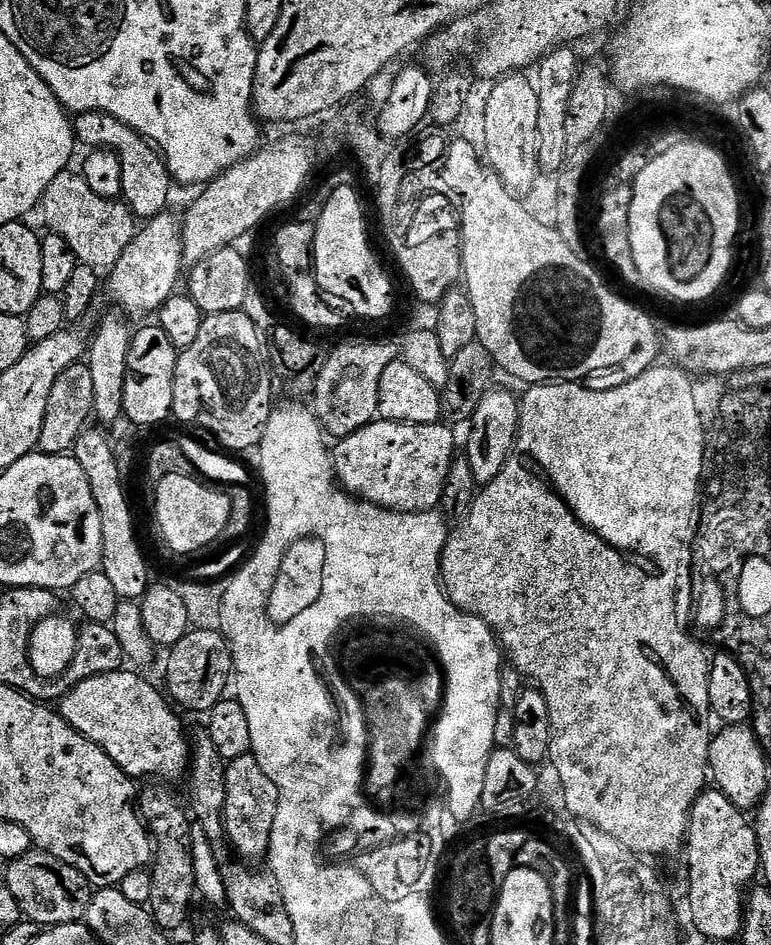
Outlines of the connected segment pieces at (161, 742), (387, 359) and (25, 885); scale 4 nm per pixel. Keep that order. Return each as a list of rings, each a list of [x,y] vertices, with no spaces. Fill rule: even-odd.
[[[126,671],[102,673],[74,685],[58,701],[60,716],[71,728],[97,744],[128,776],[141,778],[140,776],[176,776],[180,771],[183,773],[190,763],[190,740],[189,737],[184,737],[184,726],[176,717],[177,709],[169,703],[160,688],[158,690],[150,681]]]
[[[352,342],[334,349],[325,360],[314,386],[313,411],[320,421],[321,429],[336,440],[348,437],[375,421],[378,388],[386,367],[401,357],[402,348],[394,342]]]
[[[31,850],[7,865],[6,885],[20,907],[25,921],[33,920],[39,926],[55,926],[79,921],[92,900],[93,889],[87,878],[74,866],[54,858],[48,852]]]

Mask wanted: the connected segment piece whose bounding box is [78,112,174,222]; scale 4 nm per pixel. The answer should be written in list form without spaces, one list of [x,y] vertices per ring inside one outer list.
[[[86,112],[79,120],[78,140],[81,145],[89,144],[87,147],[92,150],[111,150],[122,162],[122,196],[133,213],[144,222],[163,213],[169,207],[168,191],[174,188],[174,181],[168,175],[168,168],[164,165],[164,158],[159,151],[139,132],[127,128],[122,121],[107,116],[105,112]]]

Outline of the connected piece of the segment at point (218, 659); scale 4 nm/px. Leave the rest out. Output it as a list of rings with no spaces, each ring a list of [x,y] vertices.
[[[201,628],[191,629],[182,640],[169,649],[167,654],[169,656],[166,662],[166,686],[164,685],[164,688],[171,701],[182,710],[184,708],[190,712],[201,712],[201,714],[210,712],[225,697],[224,690],[227,684],[229,687],[232,676],[230,669],[231,649],[228,647],[223,633]]]

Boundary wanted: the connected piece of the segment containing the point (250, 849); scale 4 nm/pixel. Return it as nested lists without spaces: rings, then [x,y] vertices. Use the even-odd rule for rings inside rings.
[[[247,755],[240,756],[227,765],[225,774],[225,790],[228,795],[225,798],[224,829],[227,832],[227,843],[234,852],[248,862],[267,857],[270,834],[276,817],[276,807],[280,801],[280,795],[276,784],[271,780],[262,766],[255,759]]]

